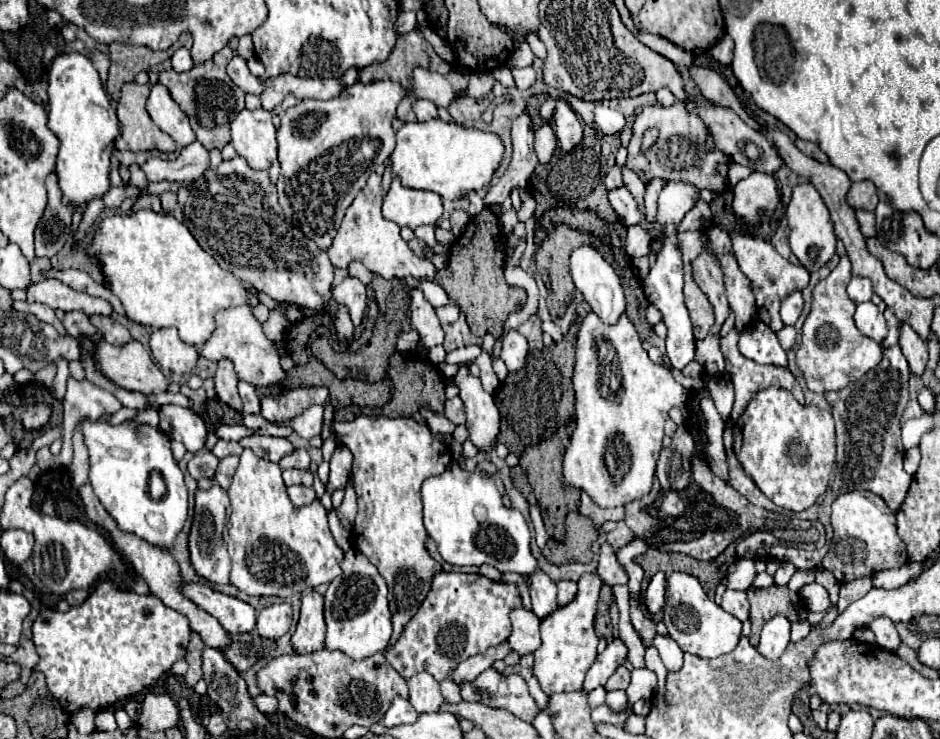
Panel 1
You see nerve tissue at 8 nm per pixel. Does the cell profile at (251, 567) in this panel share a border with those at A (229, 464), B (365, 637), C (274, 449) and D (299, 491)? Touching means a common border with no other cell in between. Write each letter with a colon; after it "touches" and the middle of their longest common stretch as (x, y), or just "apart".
A: touches (234, 472)
B: touches (340, 567)
C: touches (260, 456)
D: touches (293, 503)

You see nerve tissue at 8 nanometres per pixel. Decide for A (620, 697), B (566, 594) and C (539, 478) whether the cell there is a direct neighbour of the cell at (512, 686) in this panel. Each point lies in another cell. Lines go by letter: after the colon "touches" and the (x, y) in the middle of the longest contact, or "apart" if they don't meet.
A: apart
B: apart
C: apart

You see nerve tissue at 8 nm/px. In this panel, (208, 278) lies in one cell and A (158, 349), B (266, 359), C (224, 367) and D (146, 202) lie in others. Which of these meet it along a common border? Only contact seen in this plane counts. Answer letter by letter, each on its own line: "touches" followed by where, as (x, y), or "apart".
A: touches (178, 335)
B: touches (214, 320)
C: apart
D: touches (147, 209)

